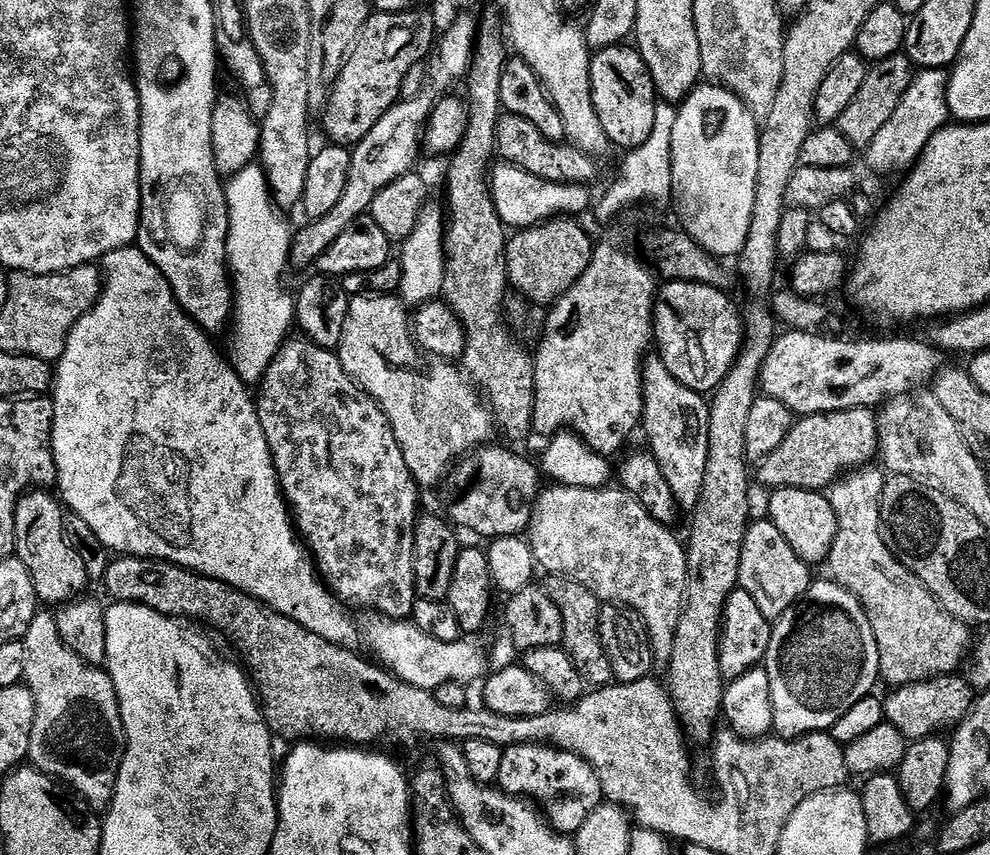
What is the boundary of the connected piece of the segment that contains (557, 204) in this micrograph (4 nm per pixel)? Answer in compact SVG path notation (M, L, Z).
M500 162L495 168L496 165L490 172L492 201L500 221L509 229L534 228L553 218L576 218L588 208L589 189L583 184L555 184L507 162Z

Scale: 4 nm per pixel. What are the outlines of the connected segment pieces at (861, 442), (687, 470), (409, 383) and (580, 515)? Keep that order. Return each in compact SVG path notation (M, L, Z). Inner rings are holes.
M855 408L797 419L778 447L759 461L761 482L768 490L801 488L824 492L831 489L845 474L871 465L877 459L880 439L876 418L877 413L871 408Z
M661 360L643 365L642 387L644 396L652 396L652 404L644 404L642 417L642 432L648 435L647 447L674 494L677 509L685 508L685 513L691 514L700 501L706 476L709 401L701 393L678 383Z
M395 295L392 296L372 296L368 300L368 304L356 304L356 302L349 303L348 317L346 318L346 326L342 330L338 355L342 362L342 366L346 370L346 374L350 379L356 384L359 384L360 387L364 389L365 393L371 396L372 399L376 401L376 405L386 414L386 418L390 422L390 426L396 435L396 441L400 444L402 454L406 458L406 466L410 470L410 474L413 478L416 479L417 485L419 485L421 489L432 488L447 474L448 463L450 463L451 460L456 460L459 456L461 456L461 458L467 457L473 450L480 450L491 441L488 439L491 438L492 432L494 433L494 421L492 419L492 413L486 407L485 401L482 399L479 391L469 383L459 367L436 366L440 368L434 369L433 372L416 372L420 368L420 359L422 359L422 356L416 347L416 341L412 338L410 312Z
M556 484L552 488L545 487L537 496L532 513L532 522L528 526L526 539L532 548L532 553L536 559L537 565L541 569L544 568L548 574L552 576L567 576L568 579L576 581L577 584L586 586L596 595L601 602L611 602L616 606L623 606L632 609L638 613L640 619L644 621L649 633L656 632L667 633L670 626L675 626L682 618L684 613L684 598L688 595L688 554L687 551L680 550L677 556L671 556L668 548L664 544L672 544L676 540L676 536L665 525L659 524L648 511L638 503L629 493L621 490L616 486L603 487L600 490L584 489L584 488L568 488L566 485Z

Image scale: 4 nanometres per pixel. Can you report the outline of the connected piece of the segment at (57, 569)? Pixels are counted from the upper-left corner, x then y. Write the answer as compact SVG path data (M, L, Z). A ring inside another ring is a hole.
M29 490L16 503L14 556L22 562L22 566L26 566L34 582L36 599L44 606L69 604L71 600L87 593L84 591L88 588L88 564L82 553L75 552L68 545L68 536L64 533L64 516L65 505L48 490Z

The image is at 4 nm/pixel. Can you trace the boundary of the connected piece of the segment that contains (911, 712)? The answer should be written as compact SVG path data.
M960 674L936 676L932 680L907 684L889 693L884 700L885 721L895 726L909 742L926 740L955 729L967 718L974 701L972 685Z

